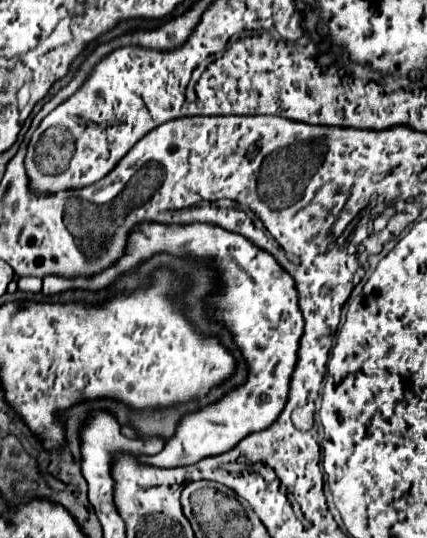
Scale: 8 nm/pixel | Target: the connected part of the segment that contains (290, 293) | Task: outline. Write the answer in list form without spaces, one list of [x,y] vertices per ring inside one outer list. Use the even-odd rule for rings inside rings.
[[[141,224],[133,236],[129,238],[127,250],[125,254],[111,268],[104,270],[97,276],[91,278],[57,278],[57,276],[47,276],[43,278],[43,296],[53,296],[59,292],[67,292],[67,290],[89,290],[89,292],[99,292],[105,288],[111,288],[117,280],[123,278],[123,274],[131,272],[135,268],[139,268],[147,258],[153,258],[155,254],[175,254],[179,258],[191,258],[191,260],[199,260],[203,262],[207,268],[215,270],[219,274],[219,280],[213,288],[213,292],[209,292],[205,296],[205,314],[209,320],[219,322],[221,326],[225,326],[231,336],[233,336],[233,344],[237,346],[237,350],[241,352],[241,356],[247,362],[247,380],[245,384],[233,388],[231,392],[227,392],[223,398],[219,398],[217,402],[197,410],[197,412],[189,412],[185,414],[179,424],[175,434],[167,440],[163,452],[155,454],[155,456],[147,456],[147,462],[151,464],[161,464],[161,466],[187,466],[193,462],[199,462],[205,456],[213,456],[213,454],[221,454],[231,450],[239,440],[243,440],[247,434],[251,432],[259,432],[263,428],[267,428],[269,424],[273,424],[273,420],[279,416],[279,412],[285,406],[287,400],[287,390],[289,390],[289,378],[291,372],[295,368],[297,362],[297,348],[299,348],[299,338],[303,334],[303,316],[301,310],[297,306],[297,290],[295,290],[295,282],[293,278],[273,260],[271,254],[259,250],[257,246],[253,248],[253,244],[249,240],[245,240],[239,234],[233,234],[229,230],[223,230],[219,226],[211,226],[211,224],[191,224],[191,226],[163,226],[163,224]]]

